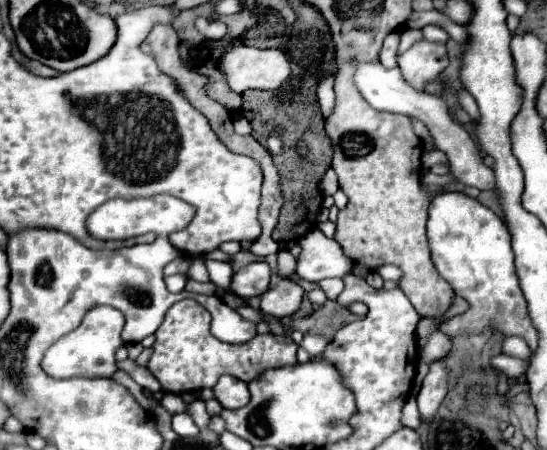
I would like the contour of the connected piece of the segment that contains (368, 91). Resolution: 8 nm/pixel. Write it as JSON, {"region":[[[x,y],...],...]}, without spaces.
{"region":[[[380,62],[358,64],[354,82],[356,82],[360,94],[364,96],[364,100],[366,100],[372,108],[420,118],[420,120],[428,126],[432,138],[436,138],[438,150],[442,150],[442,152],[448,156],[450,174],[452,174],[458,182],[462,182],[464,186],[474,186],[474,188],[478,188],[478,190],[492,190],[492,188],[494,188],[494,172],[492,172],[488,166],[484,166],[484,162],[482,162],[482,158],[480,158],[480,152],[478,152],[478,148],[476,148],[476,142],[474,142],[472,136],[452,118],[450,108],[446,106],[446,102],[444,102],[440,96],[432,96],[432,94],[414,90],[414,88],[402,78],[398,66],[392,68],[392,70],[388,70],[388,68],[384,68]]]}

